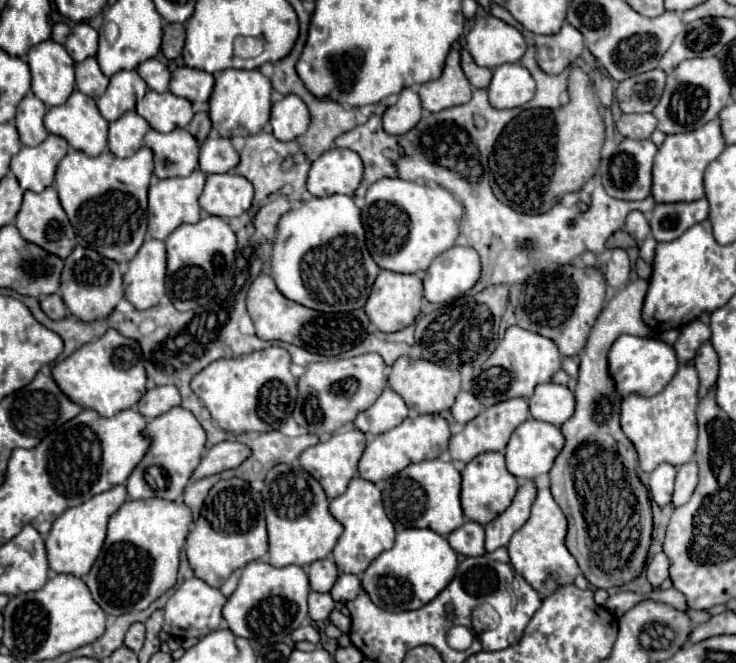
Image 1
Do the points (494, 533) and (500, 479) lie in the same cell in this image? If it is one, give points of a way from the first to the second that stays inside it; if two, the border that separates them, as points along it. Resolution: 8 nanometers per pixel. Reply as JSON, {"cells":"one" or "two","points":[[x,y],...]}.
{"cells":"two","points":[[484,525],[489,524],[501,512],[507,510],[517,493],[520,483]]}

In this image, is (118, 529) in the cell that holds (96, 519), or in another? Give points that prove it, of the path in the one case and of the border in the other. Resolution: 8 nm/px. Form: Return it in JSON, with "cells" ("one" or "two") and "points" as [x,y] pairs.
{"cells":"two","points":[[82,577],[85,577],[91,571],[97,556],[101,553],[108,530],[109,518],[128,499]]}

